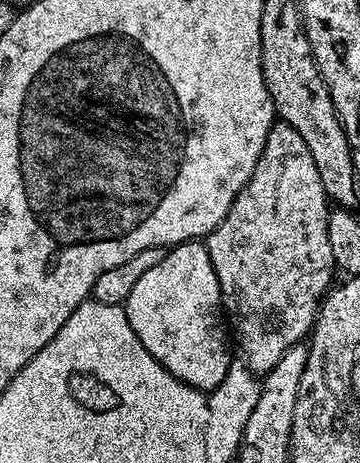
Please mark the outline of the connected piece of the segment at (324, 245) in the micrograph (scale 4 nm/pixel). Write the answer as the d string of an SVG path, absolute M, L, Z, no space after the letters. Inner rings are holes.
M275 122L274 128L268 133L268 141L260 153L260 161L252 173L252 177L244 185L244 189L232 201L224 221L210 235L205 236L204 246L208 257L212 261L212 269L216 269L216 277L220 281L220 293L222 294L222 306L225 314L228 316L229 326L238 334L238 343L242 346L242 351L246 354L244 359L245 366L249 367L255 375L264 377L288 353L292 345L303 342L311 334L314 321L318 317L318 308L324 296L331 290L332 282L330 278L336 274L336 266L332 255L332 248L328 241L328 223L332 204L326 197L324 185L320 185L320 173L316 173L316 161L312 161L312 153L308 153L308 145L304 145L304 137L296 133L287 123Z

